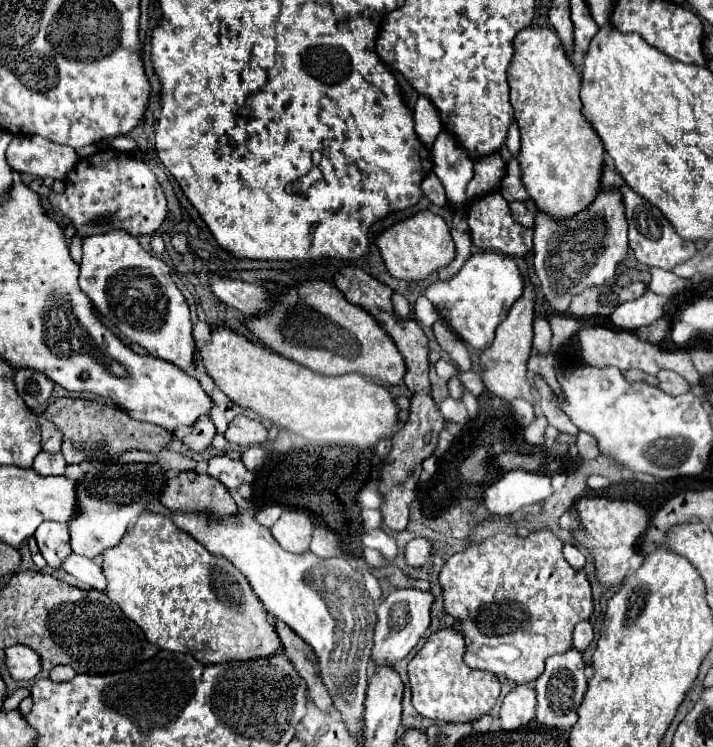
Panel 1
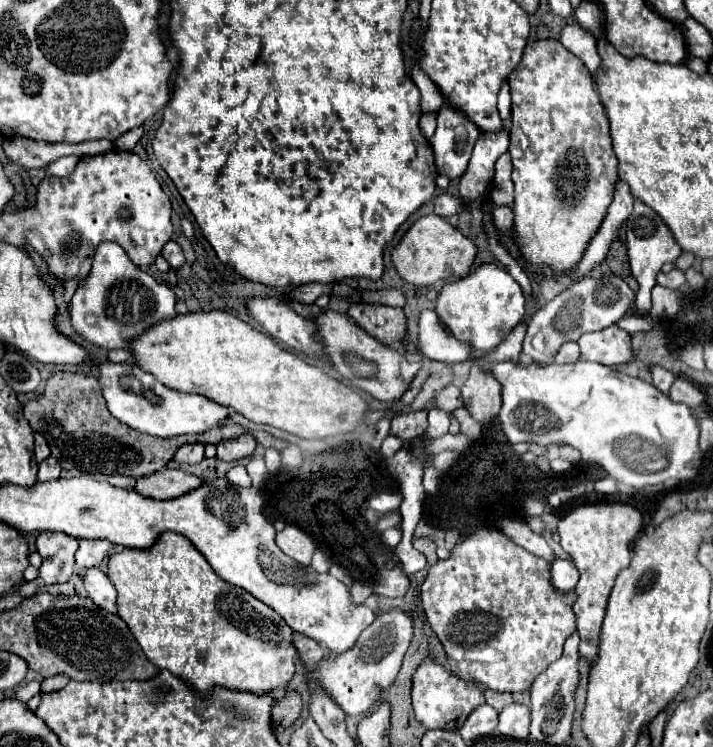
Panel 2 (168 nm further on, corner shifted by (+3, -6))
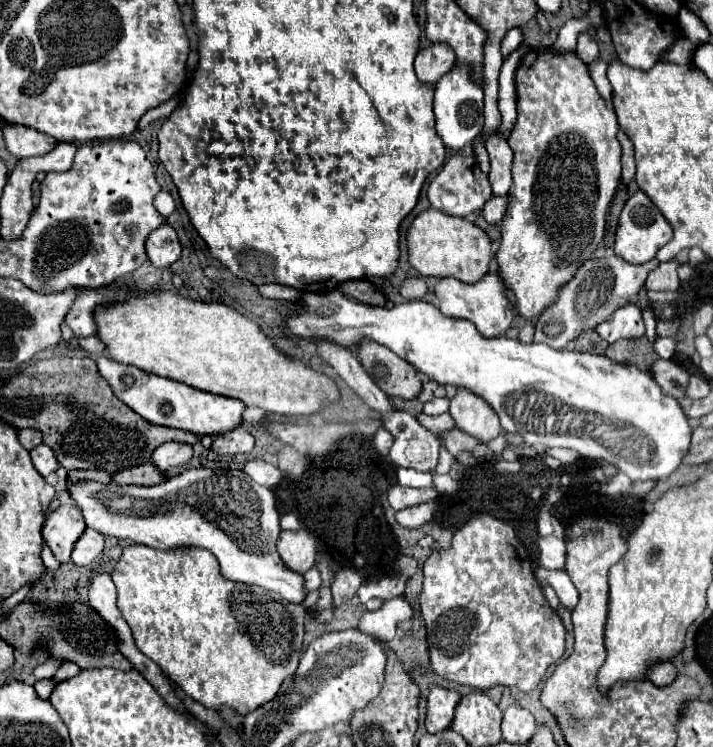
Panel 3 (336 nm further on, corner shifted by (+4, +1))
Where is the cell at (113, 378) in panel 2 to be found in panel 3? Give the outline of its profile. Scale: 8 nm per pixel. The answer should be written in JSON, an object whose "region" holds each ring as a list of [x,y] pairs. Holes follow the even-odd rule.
{"region":[[[99,358],[99,374],[109,382],[113,394],[125,406],[129,406],[133,412],[137,412],[141,418],[145,418],[151,424],[215,436],[215,434],[233,430],[241,422],[243,402],[239,402],[235,398],[223,398],[223,396],[217,396],[211,392],[195,390],[187,384],[171,382],[169,378],[161,378],[157,374],[143,372],[135,366],[119,364],[111,358]]]}

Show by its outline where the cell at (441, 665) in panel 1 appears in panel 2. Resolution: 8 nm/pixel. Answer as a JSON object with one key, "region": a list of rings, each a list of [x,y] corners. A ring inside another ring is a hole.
{"region":[[[428,659],[414,673],[414,683],[412,683],[414,715],[426,729],[456,731],[460,729],[460,725],[464,725],[466,717],[482,703],[484,703],[484,693],[476,683],[464,681],[460,677],[452,677],[438,661]]]}

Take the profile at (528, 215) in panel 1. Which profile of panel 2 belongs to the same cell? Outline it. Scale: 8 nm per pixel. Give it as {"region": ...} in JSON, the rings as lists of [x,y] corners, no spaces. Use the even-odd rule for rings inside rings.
{"region":[[[502,205],[502,207],[494,207],[494,225],[500,233],[508,233],[512,229],[512,209],[508,205]]]}

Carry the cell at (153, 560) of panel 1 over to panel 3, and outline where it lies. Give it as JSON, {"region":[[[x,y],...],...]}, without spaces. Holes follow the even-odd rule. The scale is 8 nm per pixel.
{"region":[[[131,544],[123,548],[111,576],[117,586],[117,606],[131,626],[139,650],[167,672],[187,696],[207,708],[233,706],[245,716],[261,706],[261,702],[269,702],[269,698],[277,694],[281,682],[297,670],[307,614],[305,606],[283,602],[283,598],[259,586],[225,580],[219,572],[217,558],[209,550],[151,550],[147,546]]]}

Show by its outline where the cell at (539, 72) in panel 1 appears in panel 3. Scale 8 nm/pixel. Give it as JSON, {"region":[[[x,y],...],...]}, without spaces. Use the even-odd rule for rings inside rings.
{"region":[[[539,46],[535,50],[529,50],[525,54],[525,58],[521,60],[519,68],[517,68],[517,122],[515,128],[511,132],[511,136],[507,138],[515,160],[513,160],[513,184],[511,190],[507,194],[509,204],[507,204],[507,212],[501,220],[501,248],[497,252],[497,262],[499,262],[499,272],[505,278],[505,284],[509,286],[509,290],[515,294],[517,298],[517,310],[523,318],[537,318],[555,298],[557,298],[557,290],[567,284],[573,274],[579,270],[579,266],[591,258],[591,254],[597,250],[599,242],[603,240],[605,234],[605,212],[617,192],[619,186],[619,178],[621,178],[621,144],[617,140],[617,132],[619,132],[619,124],[617,124],[617,116],[615,110],[611,110],[607,106],[607,102],[599,96],[587,66],[583,64],[583,60],[577,58],[575,52],[557,52],[553,48],[547,46]]]}

